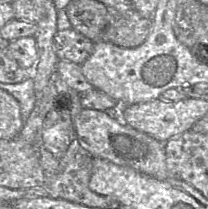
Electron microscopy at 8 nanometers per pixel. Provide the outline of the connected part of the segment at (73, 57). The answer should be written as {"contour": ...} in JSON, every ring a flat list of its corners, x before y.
{"contour":[[71,28,58,30,53,38,53,46,59,60,82,65,92,54,94,42]]}

